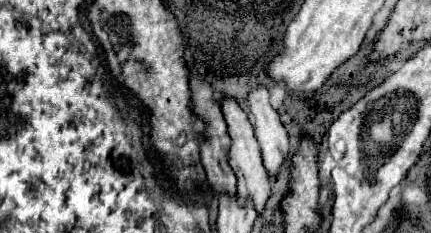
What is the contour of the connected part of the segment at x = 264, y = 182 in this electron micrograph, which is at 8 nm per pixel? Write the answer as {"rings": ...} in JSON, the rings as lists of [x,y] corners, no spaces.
{"rings":[[[222,95],[222,113],[226,117],[226,123],[228,123],[228,135],[232,139],[232,145],[228,149],[228,159],[230,159],[230,167],[234,169],[236,177],[238,177],[238,193],[240,193],[240,199],[244,197],[250,197],[252,203],[256,205],[258,213],[264,209],[268,197],[270,197],[270,177],[262,165],[262,155],[260,155],[260,147],[258,147],[258,141],[254,137],[254,129],[248,121],[248,115],[246,111],[232,99],[232,97],[226,97]]]}

